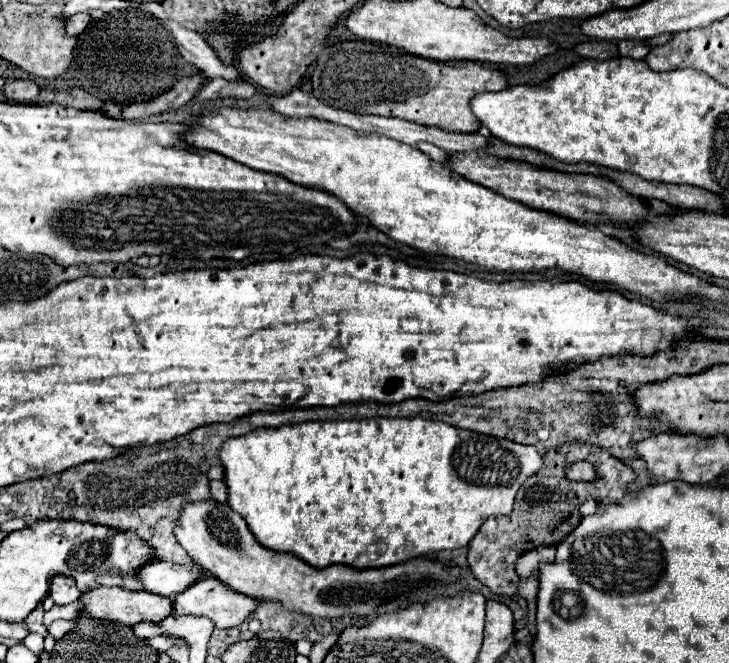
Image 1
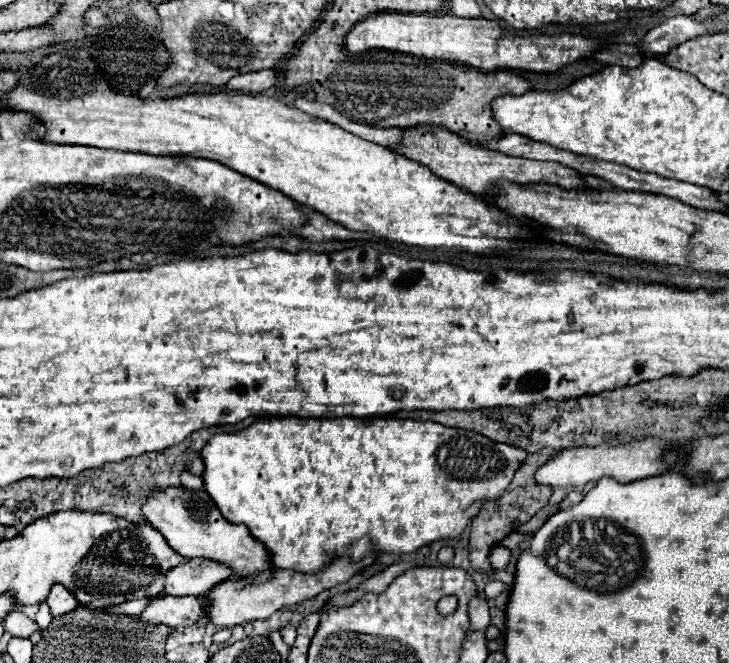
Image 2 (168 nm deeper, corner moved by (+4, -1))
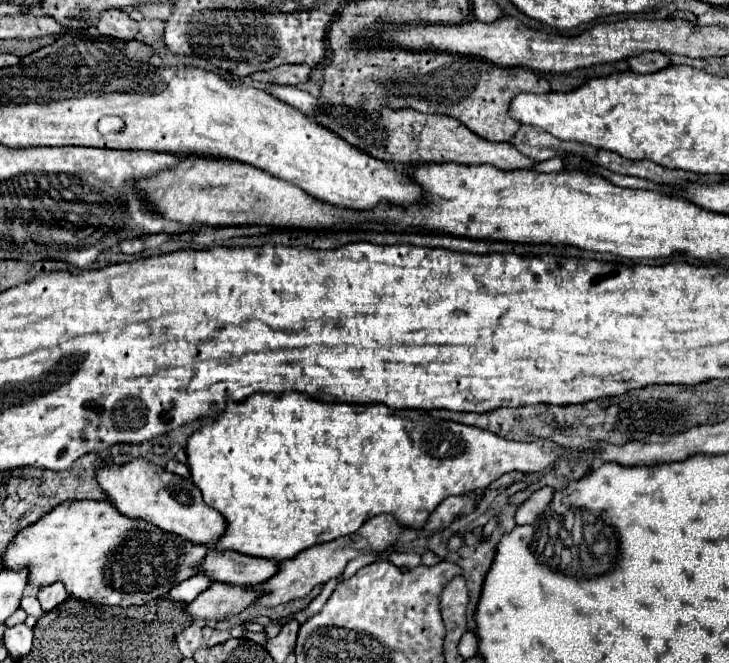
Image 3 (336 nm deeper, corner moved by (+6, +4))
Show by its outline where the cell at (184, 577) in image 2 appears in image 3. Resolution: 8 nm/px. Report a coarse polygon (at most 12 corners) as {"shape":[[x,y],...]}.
{"shape":[[208,550],[196,574],[212,582],[252,586],[278,562]]}

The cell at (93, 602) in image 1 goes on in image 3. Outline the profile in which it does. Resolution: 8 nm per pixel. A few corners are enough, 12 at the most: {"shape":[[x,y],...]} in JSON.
{"shape":[[212,582],[184,612],[228,620],[256,600],[242,586]]}

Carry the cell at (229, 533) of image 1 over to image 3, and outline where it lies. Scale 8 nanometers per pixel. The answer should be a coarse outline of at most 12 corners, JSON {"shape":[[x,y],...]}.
{"shape":[[144,458],[96,476],[110,502],[192,544],[224,516],[190,478]]}

